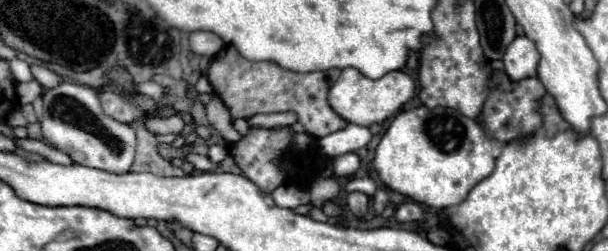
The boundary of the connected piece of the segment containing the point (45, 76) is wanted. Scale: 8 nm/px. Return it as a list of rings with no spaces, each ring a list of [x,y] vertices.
[[[32,67],[32,75],[34,75],[36,81],[38,81],[40,85],[44,85],[46,89],[52,89],[52,87],[56,87],[56,85],[62,81],[54,71],[50,71],[50,69],[46,69],[46,67]]]

